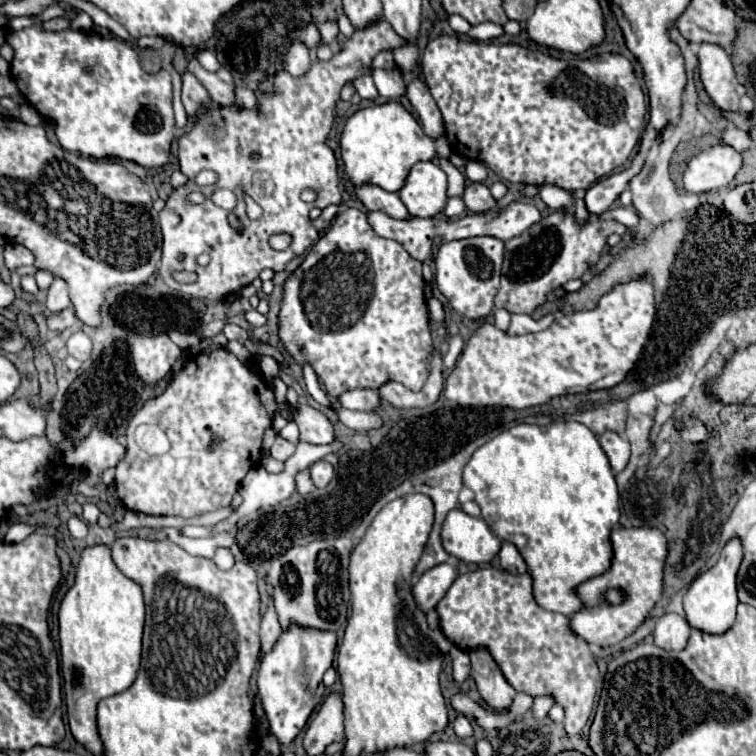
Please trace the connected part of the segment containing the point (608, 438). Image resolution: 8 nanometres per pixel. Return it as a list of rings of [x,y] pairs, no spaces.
[[[605,431],[605,433],[599,437],[599,443],[601,443],[605,455],[609,457],[611,469],[613,469],[615,473],[619,473],[621,469],[625,469],[625,465],[629,463],[629,457],[631,457],[629,441],[627,441],[625,437],[621,437],[619,433]]]

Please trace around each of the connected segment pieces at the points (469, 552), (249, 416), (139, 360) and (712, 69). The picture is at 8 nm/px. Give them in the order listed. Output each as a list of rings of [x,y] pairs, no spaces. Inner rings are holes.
[[[453,509],[441,531],[443,549],[465,563],[489,563],[501,549],[501,539],[491,533],[483,519]]]
[[[217,349],[209,355],[197,355],[193,361],[189,361],[183,367],[181,373],[173,377],[167,389],[159,397],[147,401],[143,409],[135,413],[133,421],[129,423],[127,451],[125,457],[119,461],[117,475],[115,475],[115,487],[119,499],[127,509],[137,513],[147,513],[147,515],[197,517],[209,511],[229,507],[235,491],[239,489],[241,479],[253,467],[259,465],[263,433],[267,427],[271,427],[273,417],[279,409],[283,409],[283,415],[289,421],[293,419],[289,407],[281,407],[275,403],[273,391],[269,389],[265,379],[259,377],[253,365],[249,367],[243,365],[227,349]],[[141,423],[155,423],[167,433],[171,441],[171,449],[165,455],[153,457],[137,447],[137,443],[133,441],[133,433]]]
[[[167,333],[151,337],[135,337],[129,349],[135,373],[145,385],[157,385],[161,379],[165,379],[177,357],[183,353],[167,337]]]
[[[701,43],[699,69],[701,69],[701,81],[709,97],[721,109],[739,111],[739,95],[735,91],[737,75],[733,71],[727,51],[721,49],[721,45]]]

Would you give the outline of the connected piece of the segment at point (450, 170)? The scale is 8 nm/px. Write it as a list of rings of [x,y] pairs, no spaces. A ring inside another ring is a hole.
[[[439,161],[439,167],[447,173],[449,177],[449,185],[447,185],[447,197],[461,197],[463,189],[465,189],[465,175],[451,165],[449,161]]]

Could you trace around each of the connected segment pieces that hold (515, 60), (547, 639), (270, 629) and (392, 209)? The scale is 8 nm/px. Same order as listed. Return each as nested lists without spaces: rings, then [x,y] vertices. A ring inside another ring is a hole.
[[[441,35],[427,43],[421,67],[425,85],[441,109],[451,151],[469,161],[485,163],[503,181],[551,183],[567,191],[589,189],[597,179],[623,167],[641,137],[647,113],[645,95],[631,61],[617,53],[563,61],[514,43],[477,43]],[[453,91],[473,97],[475,105],[467,115],[457,113],[457,103],[451,99]]]
[[[485,567],[467,575],[459,575],[447,595],[439,601],[437,611],[441,619],[441,631],[449,641],[453,641],[463,651],[471,651],[475,647],[489,649],[515,691],[523,691],[531,697],[547,693],[553,695],[555,701],[565,709],[565,731],[569,735],[577,735],[585,727],[593,711],[599,669],[589,645],[569,629],[569,619],[565,615],[549,613],[537,605],[533,597],[533,577],[529,573],[511,575],[503,569]]]
[[[267,587],[269,593],[269,605],[267,605],[267,613],[261,619],[261,651],[267,653],[271,651],[271,647],[275,645],[277,637],[281,635],[281,625],[277,621],[277,613],[273,609],[273,587]]]
[[[369,183],[355,185],[355,195],[369,211],[385,211],[395,219],[407,219],[409,217],[399,195],[389,193],[389,191],[381,189],[379,185],[369,185]]]

